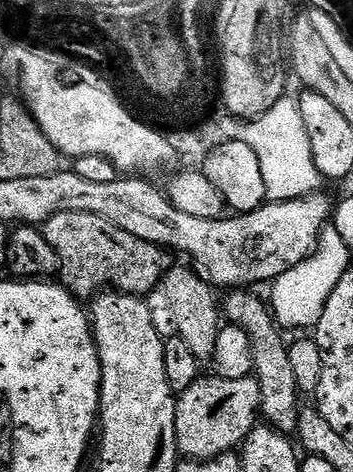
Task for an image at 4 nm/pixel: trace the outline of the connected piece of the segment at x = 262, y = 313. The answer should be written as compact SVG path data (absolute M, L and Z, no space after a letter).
M235 289L231 295L221 303L221 311L228 324L245 329L249 333L249 341L255 358L253 377L261 389L261 405L259 410L262 418L271 427L282 433L295 433L299 430L299 412L301 392L297 385L297 377L293 377L293 365L289 362L289 347L283 344L284 332L276 322L272 309L266 302L263 303L257 296L251 295L250 290Z

